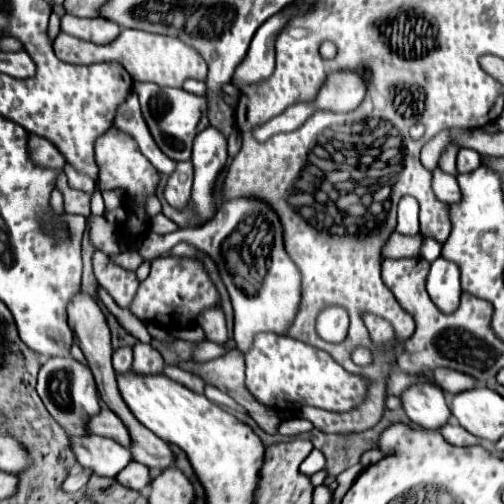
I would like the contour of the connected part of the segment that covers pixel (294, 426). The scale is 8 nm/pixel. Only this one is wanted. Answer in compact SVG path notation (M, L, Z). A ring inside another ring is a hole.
M295 417L295 419L287 419L281 423L279 427L279 433L281 435L299 435L299 433L307 433L313 429L313 423L307 421L307 419L301 419L301 417Z

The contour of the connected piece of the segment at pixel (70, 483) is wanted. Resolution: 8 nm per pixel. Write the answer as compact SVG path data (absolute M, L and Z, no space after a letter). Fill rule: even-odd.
M85 469L83 473L77 473L77 475L69 475L65 481L63 481L63 491L67 491L67 493L75 493L75 491L79 491L79 489L83 489L85 487L85 483L87 483L87 479L89 479L89 475L91 475L91 471L89 469Z

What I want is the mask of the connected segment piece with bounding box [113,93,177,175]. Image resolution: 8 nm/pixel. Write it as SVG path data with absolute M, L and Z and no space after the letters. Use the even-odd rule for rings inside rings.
M131 93L129 99L123 105L119 105L119 115L115 117L113 125L123 129L125 133L133 135L133 139L137 141L141 153L153 163L153 167L157 171L161 171L165 175L171 175L175 171L177 163L173 159L169 159L167 155L163 155L161 149L155 145L155 141L153 141L153 137L151 137L151 133L149 133L149 129L145 125L145 119L141 115L139 99L137 99L135 93Z

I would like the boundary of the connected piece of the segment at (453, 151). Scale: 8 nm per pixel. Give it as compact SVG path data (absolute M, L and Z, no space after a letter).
M447 145L447 149L441 153L439 157L439 167L445 171L445 173L451 173L451 175L457 175L455 173L455 159L457 159L457 151L459 151L459 145Z

